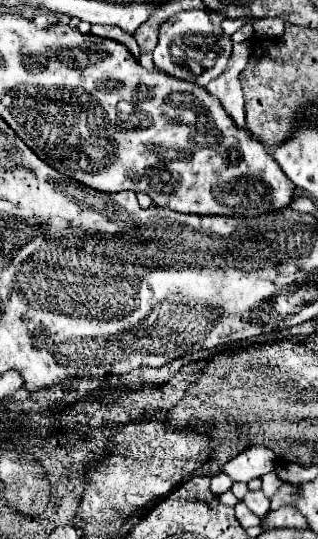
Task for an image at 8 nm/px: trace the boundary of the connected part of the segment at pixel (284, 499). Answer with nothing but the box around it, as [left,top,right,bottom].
[270,483,300,509]

